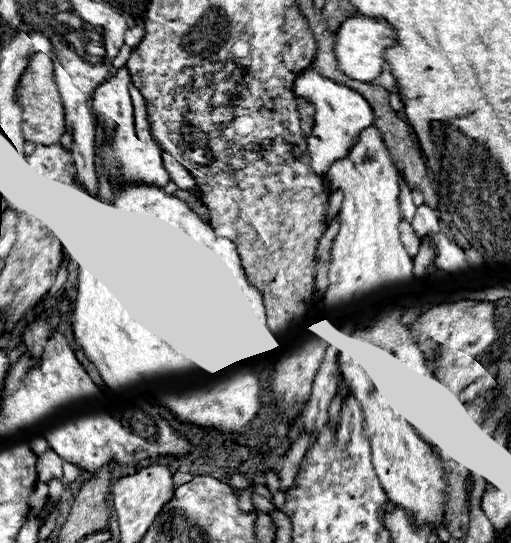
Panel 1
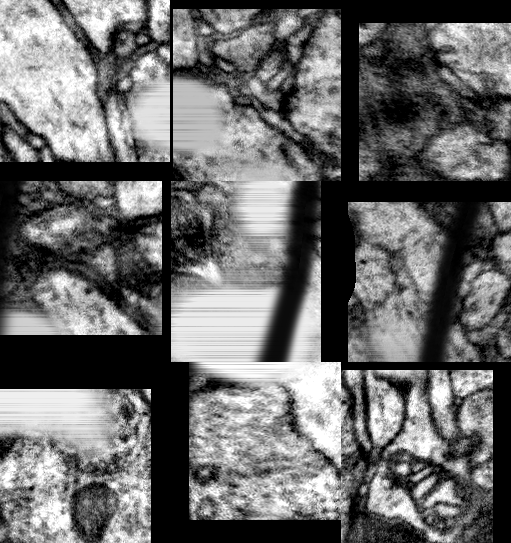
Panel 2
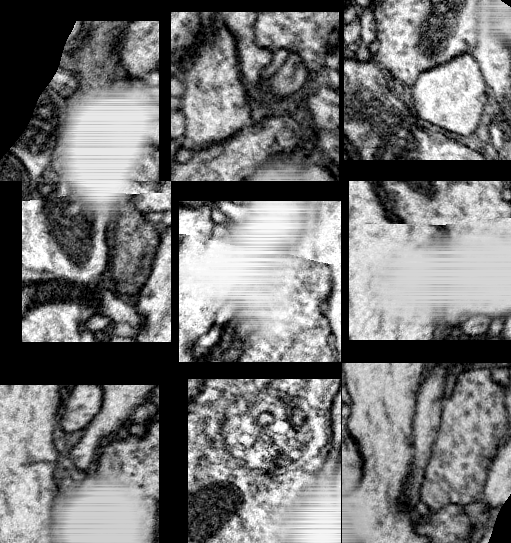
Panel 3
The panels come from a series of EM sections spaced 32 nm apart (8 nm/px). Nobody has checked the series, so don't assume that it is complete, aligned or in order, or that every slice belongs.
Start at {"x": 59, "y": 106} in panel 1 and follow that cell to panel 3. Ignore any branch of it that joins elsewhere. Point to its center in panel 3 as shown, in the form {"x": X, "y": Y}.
{"x": 449, "y": 530}

